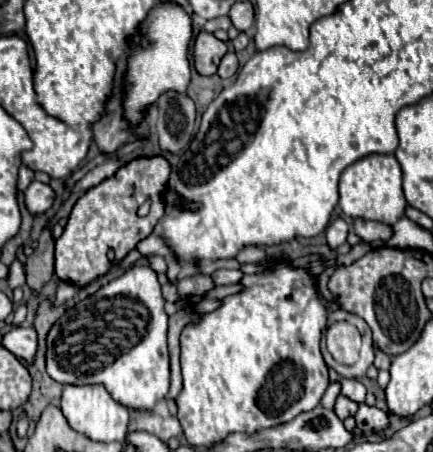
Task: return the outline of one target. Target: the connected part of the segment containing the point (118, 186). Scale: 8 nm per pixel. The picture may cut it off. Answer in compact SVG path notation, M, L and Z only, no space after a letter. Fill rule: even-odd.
M142 156L126 162L114 176L102 180L98 186L80 196L68 216L62 236L56 240L56 276L84 286L94 276L106 274L116 262L134 250L142 238L150 236L166 210L164 192L168 190L168 176L170 162L164 156ZM146 198L152 198L150 214L138 216L138 208ZM110 248L114 250L112 262L108 260Z

